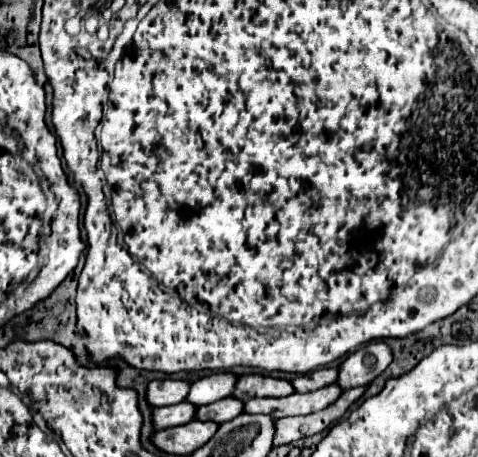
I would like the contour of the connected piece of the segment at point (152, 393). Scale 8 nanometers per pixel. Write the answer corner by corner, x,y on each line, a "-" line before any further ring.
174,379
150,381
146,387
146,401
152,407
176,405
186,399
188,389
190,389
190,385
186,381
174,381

